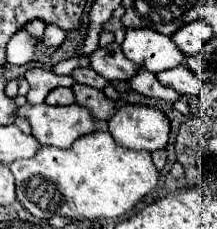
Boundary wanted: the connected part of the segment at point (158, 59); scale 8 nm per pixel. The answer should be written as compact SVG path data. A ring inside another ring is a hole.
M128 28L122 42L126 58L146 68L152 74L174 68L184 62L184 54L176 48L172 38L150 28Z

